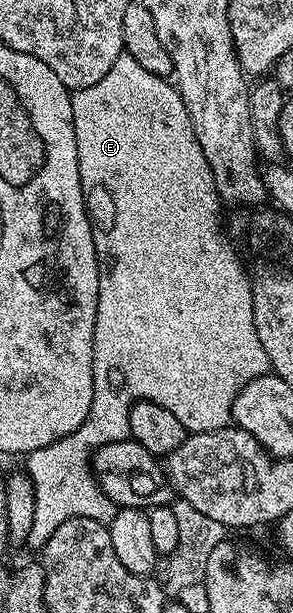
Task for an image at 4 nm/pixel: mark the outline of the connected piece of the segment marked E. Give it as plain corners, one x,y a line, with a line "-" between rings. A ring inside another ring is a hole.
121,56
117,59
117,63
113,63
113,67
109,67
109,71
105,75
105,79
97,79
97,83
93,83
93,87
85,87
84,89
77,89
72,92
71,95
71,106
73,107
73,127
75,128
75,134
77,135
77,159
79,160
79,170
81,171
81,187
83,188
83,202
87,205
87,218
91,221
91,230
93,231
93,243
95,244
95,250
97,251
97,263
99,264
99,294
97,295
97,319
95,320
95,330
93,331
93,407
89,411
89,415
85,419
85,423
81,423
81,427
77,427
77,431
73,431
69,435
65,435
61,439
57,439
57,443
49,443
49,447
41,447
37,451
26,454
25,461
27,461
27,466
25,466
25,472
30,477
32,483
35,485
35,501
36,510
33,513
33,525
32,530
29,531
28,539
26,541
26,548
35,549
35,551
42,550
43,544
49,539
49,535
53,535
53,531
57,531
57,527
61,523
65,523
70,517
82,516
88,517
89,519
97,519
104,523
110,522
111,518
114,517
117,506
112,503
112,501
107,498
105,494
101,491
101,487
95,481
95,474
91,472
91,466
89,464
96,449
99,449
102,445
108,445
114,441
125,441
128,440
131,428
129,427
129,411
131,406
137,401
152,401
157,403
158,406
171,405
171,410
175,409
173,415
176,413
183,413
185,409
185,415
189,415
189,423
194,427
197,427
199,423
197,421
205,421
205,433
210,430
219,430
226,428
232,424
233,418
231,416
231,408
235,402
235,397
238,395
240,389
244,389
247,384
253,379
264,376
268,372
269,366
267,363
267,356
265,355
265,347
261,347
261,339
257,339
257,327
255,326
255,320
253,319
253,295
251,294
251,286
253,284
252,278
249,276
247,278
247,273
243,270
243,265
241,262
235,258
235,249
233,246
227,242
227,237
225,234
219,230
219,208
221,208
221,202
219,199
219,193
215,190
215,180
213,179
213,171
209,167
209,163
205,159
205,155
201,151
201,143
197,143
197,135
193,131
193,123
189,119
189,111
185,107
185,103
181,99
178,88
168,78
158,77
153,75
149,71
145,71
145,67
141,67
141,63
137,63
137,59
133,59
129,56
-
83,493
83,509
78,509
77,506
71,505
68,509
62,509
59,506
59,501
75,501

